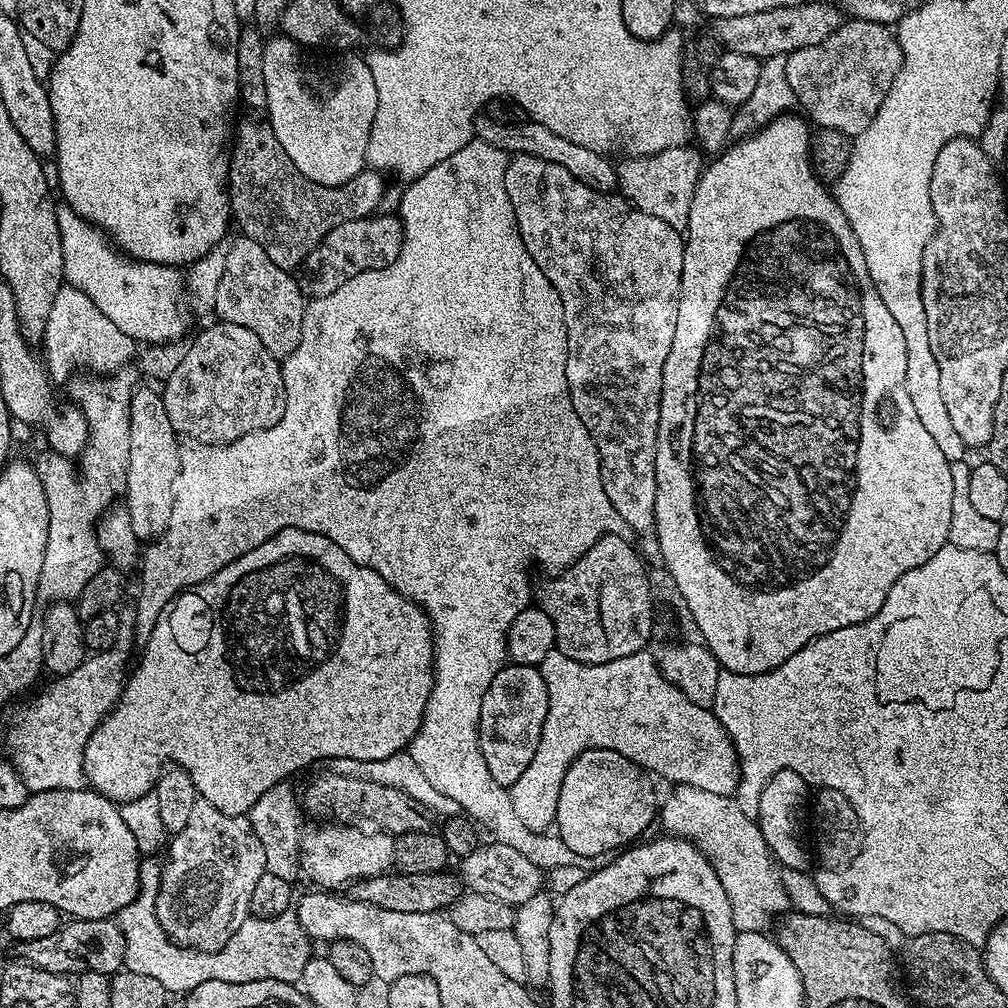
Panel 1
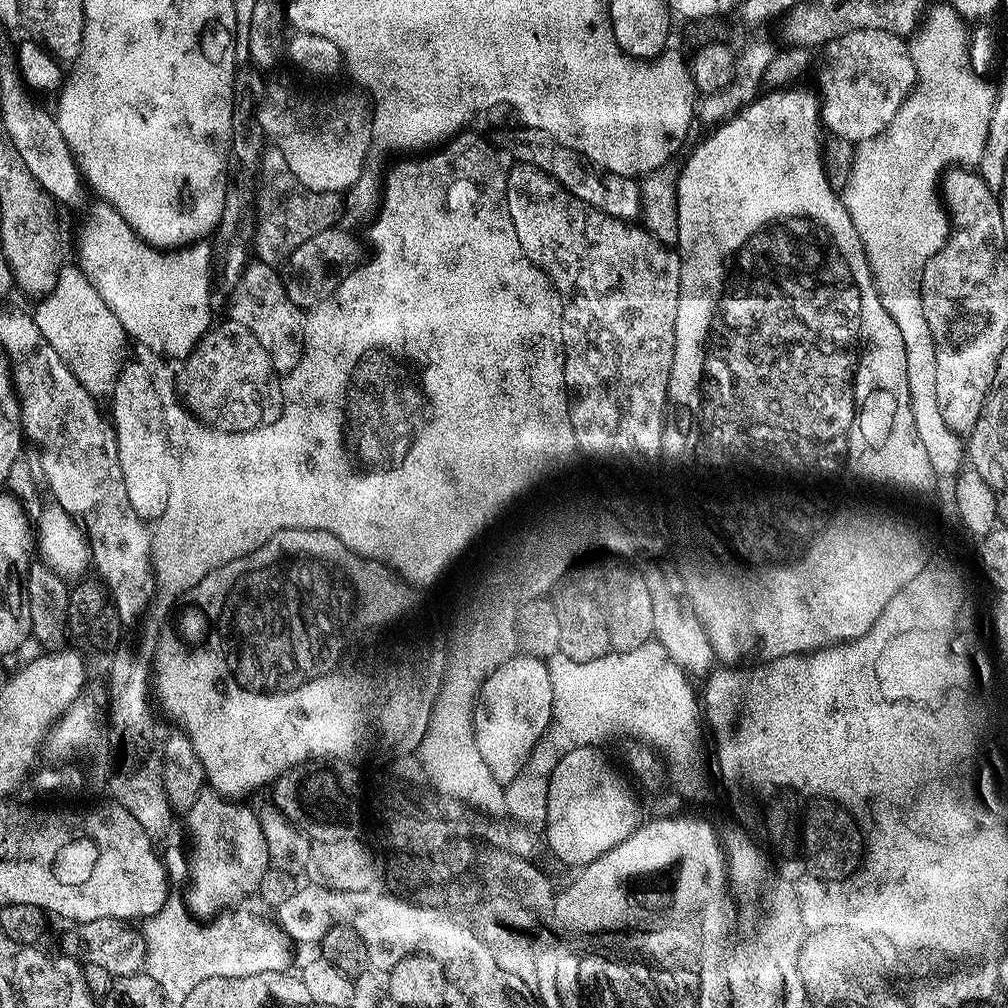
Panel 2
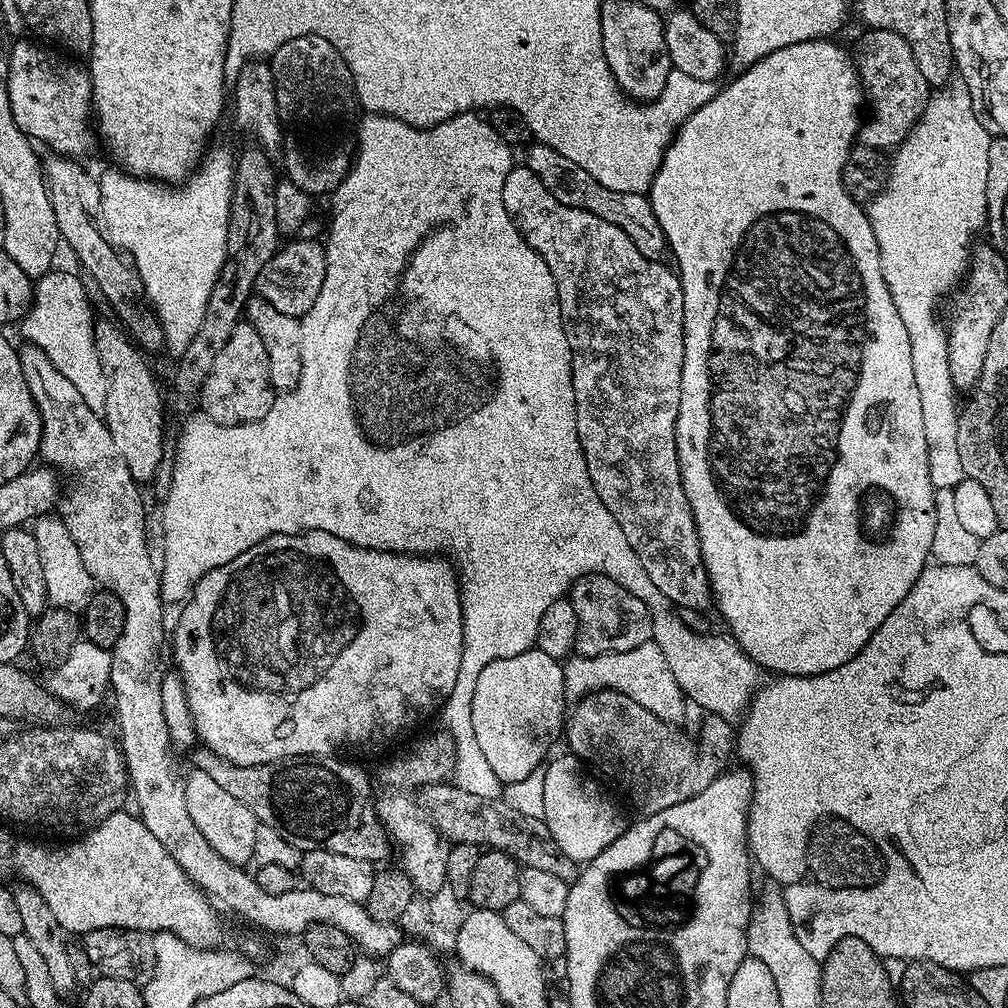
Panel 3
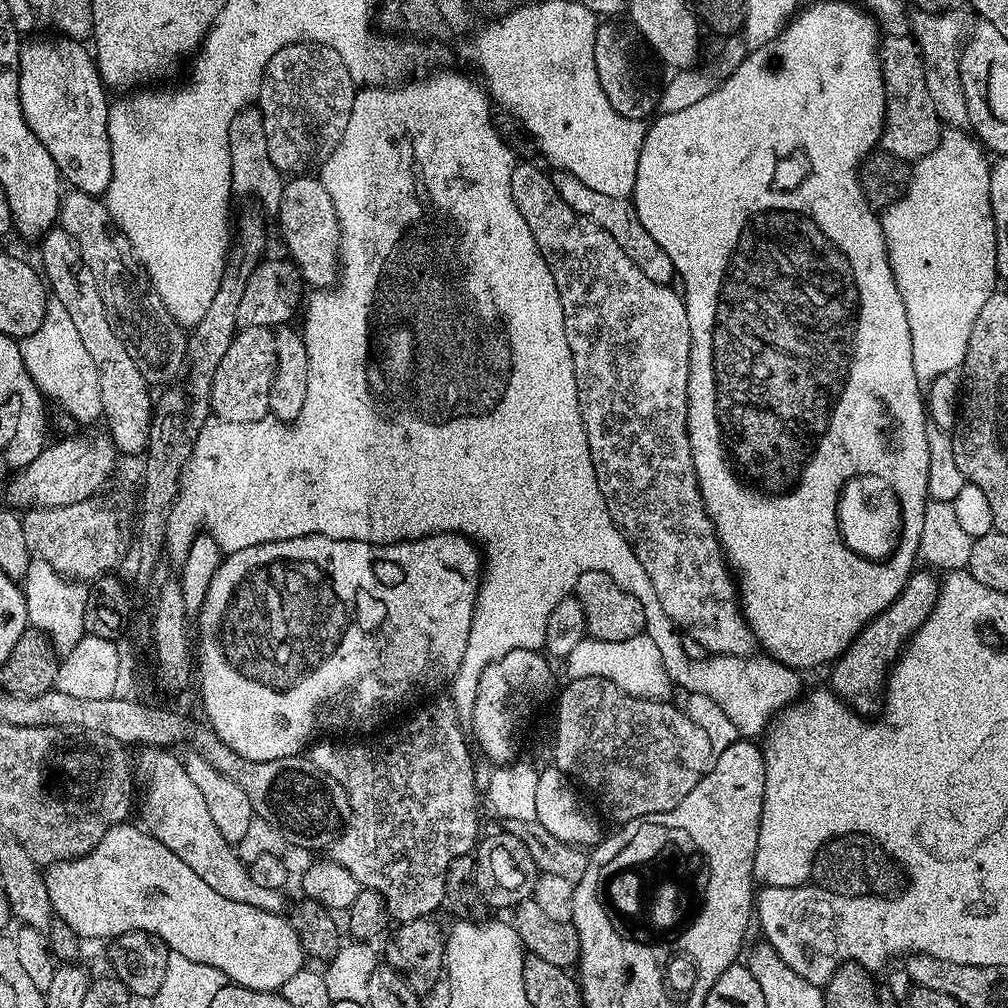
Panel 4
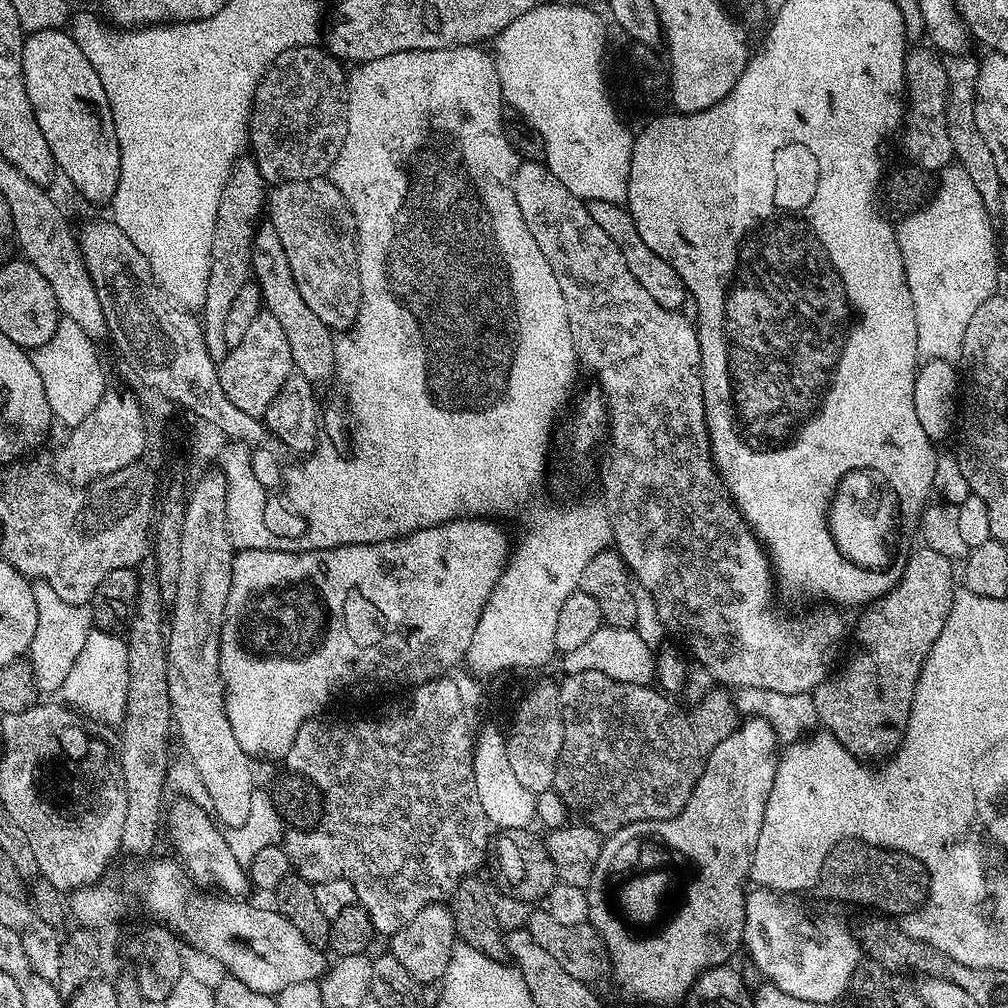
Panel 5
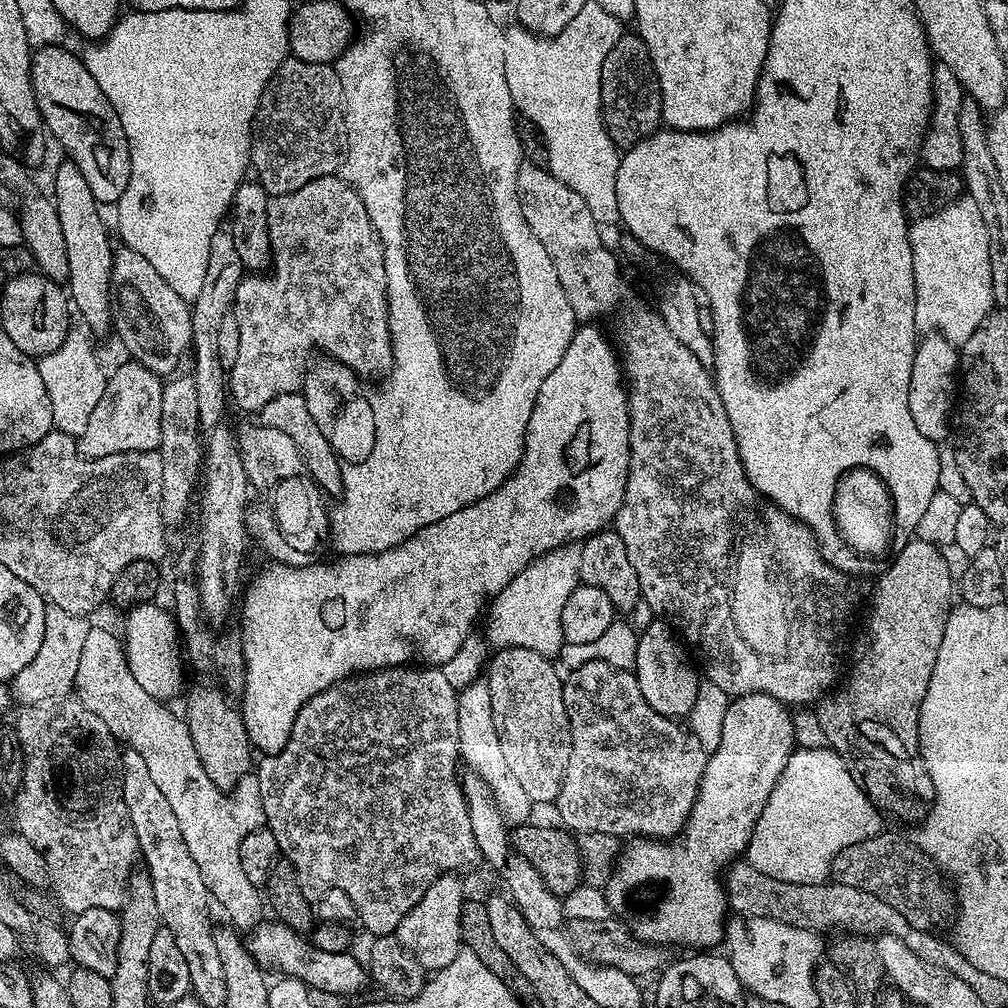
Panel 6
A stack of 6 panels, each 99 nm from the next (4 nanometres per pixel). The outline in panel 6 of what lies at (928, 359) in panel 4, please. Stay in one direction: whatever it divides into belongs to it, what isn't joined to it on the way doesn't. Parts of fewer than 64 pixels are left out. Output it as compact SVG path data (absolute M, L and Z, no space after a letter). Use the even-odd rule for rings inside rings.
M967 198L958 199L930 218L911 221L908 237L914 258L917 329L945 336L957 346L964 344L996 304L990 278L990 238L986 238L978 205Z

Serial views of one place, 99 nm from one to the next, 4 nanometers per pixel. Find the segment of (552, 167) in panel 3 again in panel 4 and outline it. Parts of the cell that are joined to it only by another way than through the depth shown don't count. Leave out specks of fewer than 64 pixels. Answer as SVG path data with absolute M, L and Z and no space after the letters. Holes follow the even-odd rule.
M556 170L551 173L551 177L558 194L562 194L566 206L570 206L578 214L582 214L598 226L602 226L602 230L606 230L606 234L610 234L610 238L614 238L614 242L618 242L618 246L622 246L622 250L626 250L626 256L630 258L630 262L634 262L634 266L638 266L638 270L642 270L642 274L646 274L646 278L650 278L652 282L666 285L671 285L677 279L674 262L670 262L666 250L662 250L662 246L658 246L658 242L654 242L654 238L650 238L650 233L646 230L646 226L642 226L636 213L636 205L632 203L631 199L614 198L611 194L590 190L590 186L586 186L586 182L580 182L578 178L574 178L574 174L569 172Z

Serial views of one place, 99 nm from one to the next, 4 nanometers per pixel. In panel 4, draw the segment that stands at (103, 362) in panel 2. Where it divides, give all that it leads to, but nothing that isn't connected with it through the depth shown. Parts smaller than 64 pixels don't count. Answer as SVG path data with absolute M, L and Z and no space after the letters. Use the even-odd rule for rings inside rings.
M55 298L49 299L42 326L38 326L34 334L19 337L18 343L22 362L41 393L50 398L52 396L70 415L84 424L91 420L99 421L103 417L102 386L98 386L100 365L90 350L86 350L86 345L82 343L82 337L62 302Z

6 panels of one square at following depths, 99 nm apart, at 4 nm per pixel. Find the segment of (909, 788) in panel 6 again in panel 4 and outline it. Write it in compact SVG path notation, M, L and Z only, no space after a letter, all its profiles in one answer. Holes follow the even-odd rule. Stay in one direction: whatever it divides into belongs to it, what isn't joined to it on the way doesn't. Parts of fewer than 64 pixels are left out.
M913 571L908 577L908 584L882 610L869 624L858 633L852 640L852 645L844 651L844 655L831 665L832 681L830 687L849 708L861 713L869 714L876 708L876 703L881 703L882 693L886 688L888 673L891 672L893 664L900 658L912 635L918 631L930 618L934 610L936 600L940 596L940 580L932 577L931 571Z

